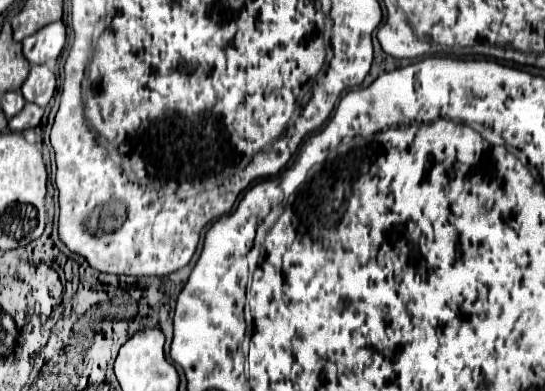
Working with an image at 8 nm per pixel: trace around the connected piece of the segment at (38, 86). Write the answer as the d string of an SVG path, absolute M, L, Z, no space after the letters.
M50 59L41 65L30 65L27 81L23 83L23 97L29 103L35 103L39 107L47 107L53 93L57 88L55 69L58 65L57 59Z

